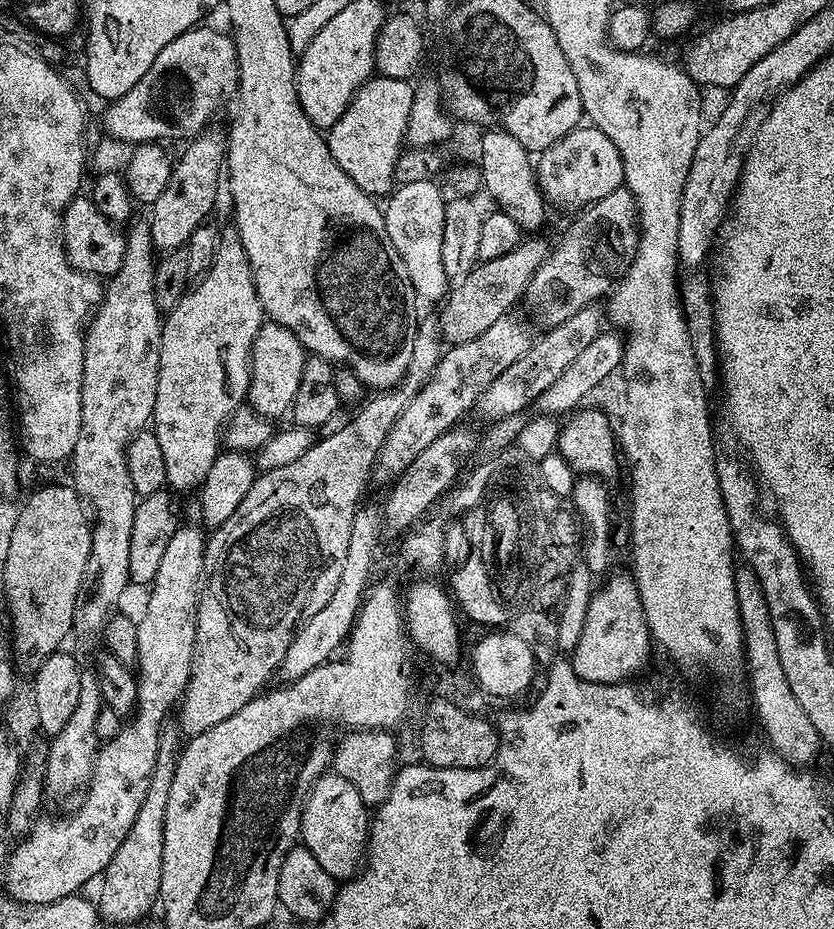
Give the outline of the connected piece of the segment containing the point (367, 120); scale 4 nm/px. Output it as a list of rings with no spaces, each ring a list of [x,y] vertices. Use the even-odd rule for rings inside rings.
[[[373,75],[372,79],[361,84],[342,118],[327,129],[328,149],[330,154],[334,154],[334,162],[338,162],[344,173],[373,197],[384,198],[393,191],[396,179],[394,166],[406,144],[404,135],[410,118],[413,91],[409,81]]]

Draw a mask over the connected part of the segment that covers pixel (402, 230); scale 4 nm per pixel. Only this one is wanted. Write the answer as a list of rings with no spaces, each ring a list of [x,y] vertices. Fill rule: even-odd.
[[[435,179],[422,182],[406,182],[399,185],[387,197],[383,205],[384,229],[394,246],[398,250],[398,258],[408,271],[417,297],[421,301],[443,301],[450,291],[450,281],[446,278],[446,270],[442,266],[442,230],[444,229],[444,206],[446,196],[440,193]]]

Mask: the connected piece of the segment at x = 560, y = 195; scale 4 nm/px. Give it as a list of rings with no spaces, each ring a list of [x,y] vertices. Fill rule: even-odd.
[[[578,126],[570,130],[554,146],[539,153],[535,161],[536,183],[549,205],[557,204],[560,208],[583,210],[588,205],[614,194],[624,184],[624,163],[618,146],[602,134],[602,130],[591,126]]]

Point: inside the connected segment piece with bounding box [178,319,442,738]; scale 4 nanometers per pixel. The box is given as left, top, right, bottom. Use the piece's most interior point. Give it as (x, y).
(273, 564)

